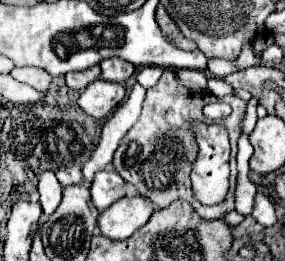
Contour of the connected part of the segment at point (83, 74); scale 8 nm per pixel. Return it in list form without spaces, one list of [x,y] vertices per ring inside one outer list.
[[[92,66],[88,70],[80,70],[80,72],[68,72],[66,74],[66,84],[74,90],[84,90],[90,82],[100,78],[100,68]]]

